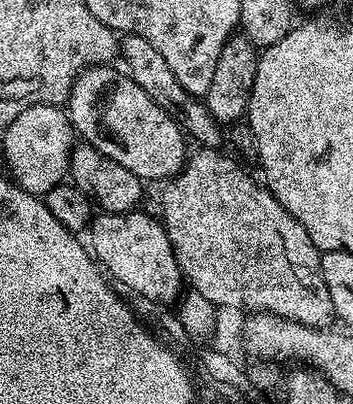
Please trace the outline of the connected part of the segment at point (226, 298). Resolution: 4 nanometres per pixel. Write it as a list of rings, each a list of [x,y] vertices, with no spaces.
[[[200,147],[195,151],[188,155],[180,172],[166,181],[161,213],[177,266],[183,271],[190,291],[209,298],[219,310],[244,308],[247,314],[272,312],[274,316],[296,320],[310,328],[328,327],[335,314],[333,302],[321,275],[321,253],[313,246],[309,234],[305,234],[305,226],[258,179],[255,181],[234,155],[226,156],[219,148]]]

